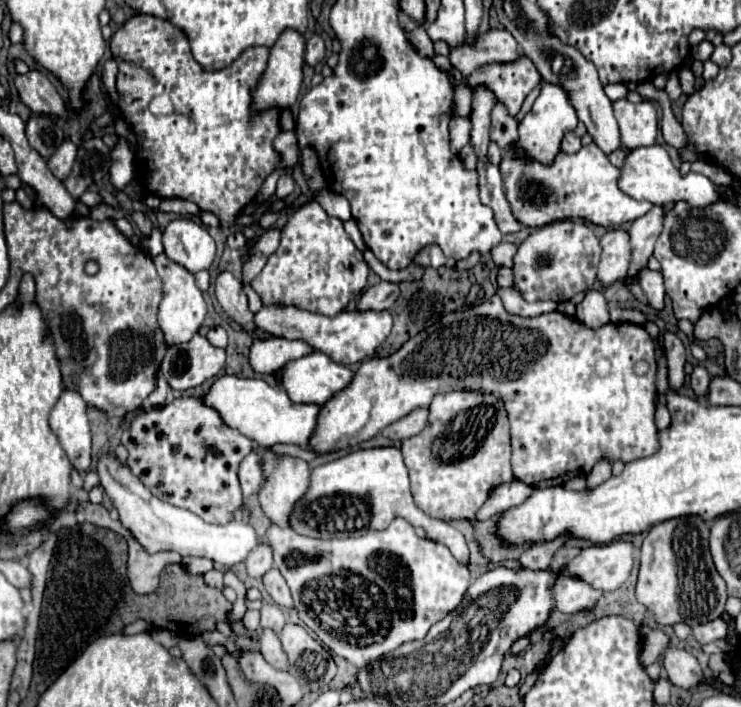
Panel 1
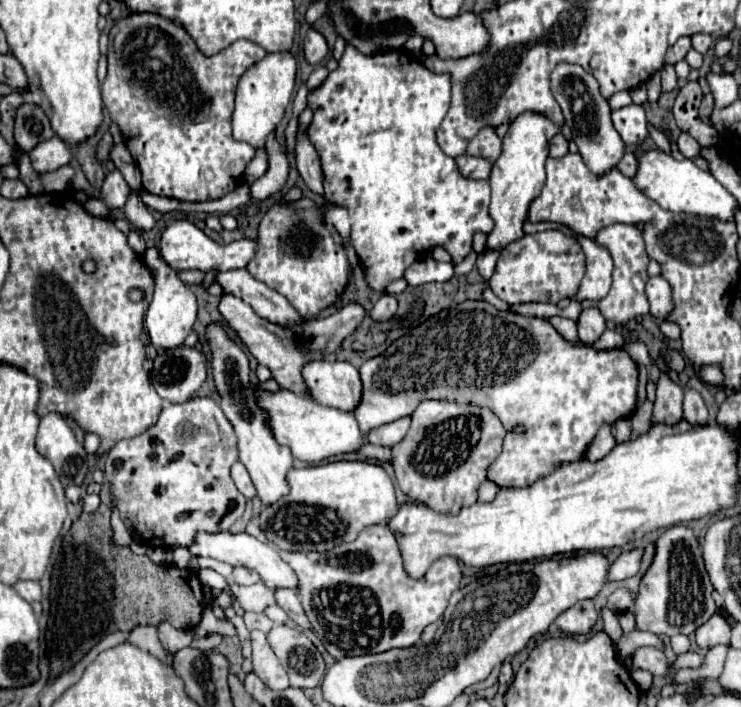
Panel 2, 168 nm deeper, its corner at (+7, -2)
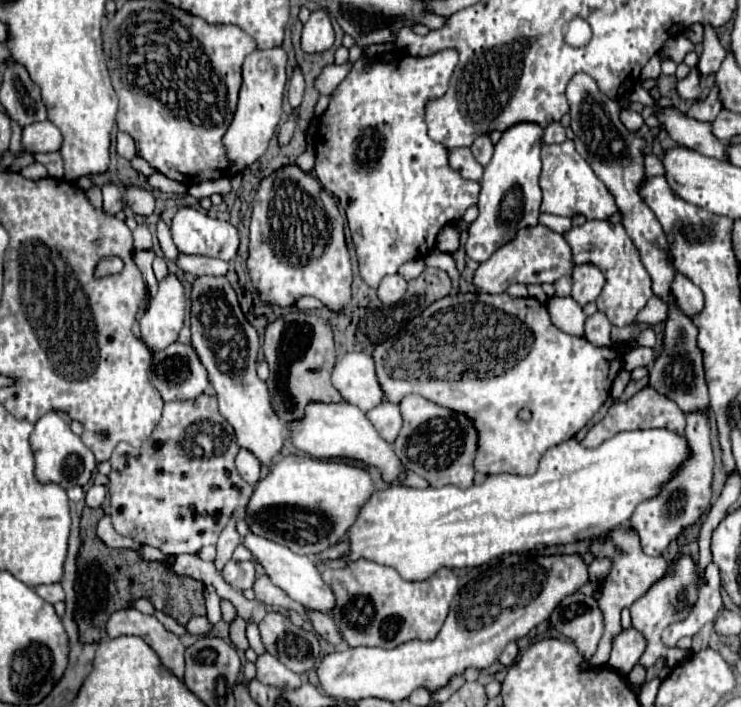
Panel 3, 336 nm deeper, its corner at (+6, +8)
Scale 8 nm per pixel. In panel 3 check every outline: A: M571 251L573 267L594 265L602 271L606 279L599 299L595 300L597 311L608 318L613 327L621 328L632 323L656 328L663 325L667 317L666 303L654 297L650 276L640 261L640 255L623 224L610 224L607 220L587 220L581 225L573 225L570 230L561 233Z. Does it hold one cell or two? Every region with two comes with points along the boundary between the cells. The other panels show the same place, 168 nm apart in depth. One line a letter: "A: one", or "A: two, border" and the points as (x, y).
A: two, border (653, 295), (635, 314), (635, 322)

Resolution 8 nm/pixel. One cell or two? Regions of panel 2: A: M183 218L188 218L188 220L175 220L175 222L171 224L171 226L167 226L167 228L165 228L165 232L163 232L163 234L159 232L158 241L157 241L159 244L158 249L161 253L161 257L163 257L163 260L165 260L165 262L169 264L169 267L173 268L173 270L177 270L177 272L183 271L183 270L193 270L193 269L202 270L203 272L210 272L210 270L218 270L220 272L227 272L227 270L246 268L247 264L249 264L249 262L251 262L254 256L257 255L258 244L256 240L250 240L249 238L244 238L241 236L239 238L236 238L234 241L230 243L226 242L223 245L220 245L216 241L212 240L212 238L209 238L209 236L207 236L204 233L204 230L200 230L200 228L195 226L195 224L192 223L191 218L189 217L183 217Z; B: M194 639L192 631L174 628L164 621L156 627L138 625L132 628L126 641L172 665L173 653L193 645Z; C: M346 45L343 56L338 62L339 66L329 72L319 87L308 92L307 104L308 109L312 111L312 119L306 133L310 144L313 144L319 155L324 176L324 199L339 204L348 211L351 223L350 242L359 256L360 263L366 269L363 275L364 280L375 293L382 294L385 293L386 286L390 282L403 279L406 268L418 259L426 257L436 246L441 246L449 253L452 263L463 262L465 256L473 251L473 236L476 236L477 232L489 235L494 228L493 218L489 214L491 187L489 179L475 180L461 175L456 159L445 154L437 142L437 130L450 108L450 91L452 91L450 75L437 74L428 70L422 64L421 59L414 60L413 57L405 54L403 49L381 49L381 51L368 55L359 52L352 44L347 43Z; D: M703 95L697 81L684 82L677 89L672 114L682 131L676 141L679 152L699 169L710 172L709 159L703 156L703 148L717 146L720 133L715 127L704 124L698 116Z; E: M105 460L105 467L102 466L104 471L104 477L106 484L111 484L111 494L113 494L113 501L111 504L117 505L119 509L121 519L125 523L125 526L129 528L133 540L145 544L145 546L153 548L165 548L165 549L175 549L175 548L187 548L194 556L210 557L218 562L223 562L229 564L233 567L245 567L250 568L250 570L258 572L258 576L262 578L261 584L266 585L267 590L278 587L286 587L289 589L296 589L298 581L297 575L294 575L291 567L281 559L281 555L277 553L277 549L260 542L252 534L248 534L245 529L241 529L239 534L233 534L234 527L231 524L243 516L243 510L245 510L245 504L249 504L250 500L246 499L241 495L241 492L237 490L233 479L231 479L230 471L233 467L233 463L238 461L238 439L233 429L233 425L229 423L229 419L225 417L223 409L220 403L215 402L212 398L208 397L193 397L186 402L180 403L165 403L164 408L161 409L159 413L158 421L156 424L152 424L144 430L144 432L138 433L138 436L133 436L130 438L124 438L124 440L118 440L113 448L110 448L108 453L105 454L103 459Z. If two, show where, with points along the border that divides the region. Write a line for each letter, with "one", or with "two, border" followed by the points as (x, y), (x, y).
A: one
B: two, border (156, 626), (159, 642), (164, 649), (172, 653)
C: one
D: two, border (682, 132), (684, 131), (691, 135), (703, 147)
E: two, border (232, 530), (198, 531), (186, 547)

